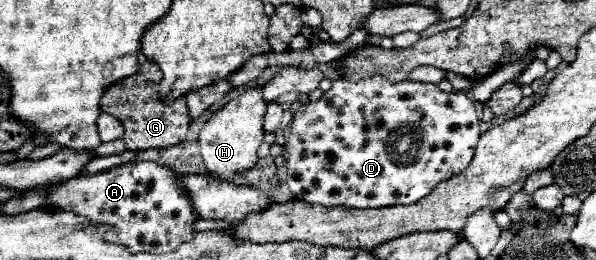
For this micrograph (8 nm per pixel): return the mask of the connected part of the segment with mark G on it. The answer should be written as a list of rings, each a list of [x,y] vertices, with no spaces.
[[[140,52],[140,68],[134,76],[124,78],[108,90],[104,90],[100,100],[100,110],[116,116],[124,126],[124,144],[128,150],[146,150],[146,148],[168,148],[174,144],[180,144],[186,138],[188,126],[190,126],[190,114],[186,106],[186,98],[176,98],[172,106],[164,106],[160,98],[156,98],[156,90],[160,90],[160,70],[144,58]]]

